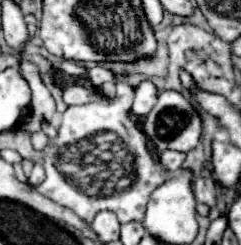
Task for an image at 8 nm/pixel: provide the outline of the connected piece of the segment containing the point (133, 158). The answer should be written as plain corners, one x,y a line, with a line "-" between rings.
89,102
83,106
69,106
63,112
57,136
49,142
49,148
45,150
45,156
41,160
45,168
45,180
41,182
41,194
73,210
87,224
91,224
93,216
101,210
115,212
121,224
131,222
131,220
141,222
151,192
165,182
163,174
159,172
147,148
145,132
137,128
137,124
129,118
127,112
129,110
123,110
121,106
113,102

